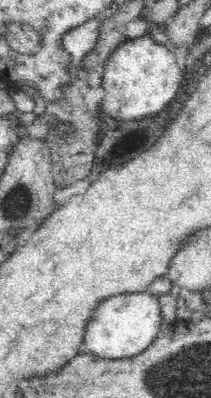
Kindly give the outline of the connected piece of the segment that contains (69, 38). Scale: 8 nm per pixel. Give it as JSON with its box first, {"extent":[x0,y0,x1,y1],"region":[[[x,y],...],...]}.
{"extent":[62,17,101,68],"region":[[[95,17],[87,20],[85,24],[71,28],[62,39],[62,48],[73,59],[73,65],[79,68],[84,56],[89,54],[99,38],[99,27],[101,18]]]}

